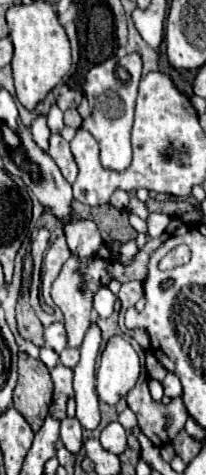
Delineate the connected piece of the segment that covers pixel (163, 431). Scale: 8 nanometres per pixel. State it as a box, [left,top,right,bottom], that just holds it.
[127,372,189,444]

